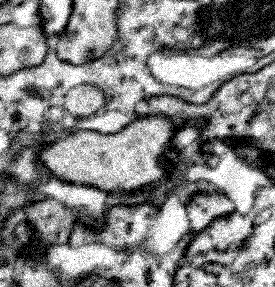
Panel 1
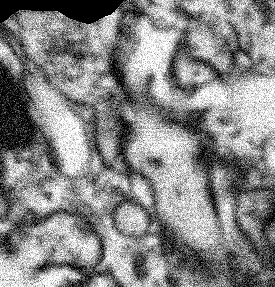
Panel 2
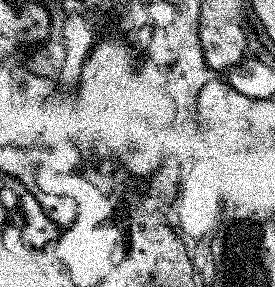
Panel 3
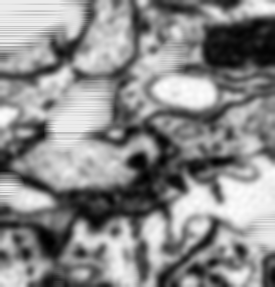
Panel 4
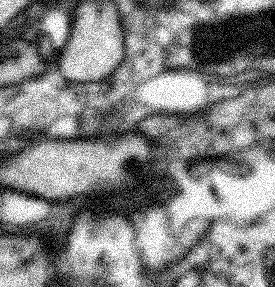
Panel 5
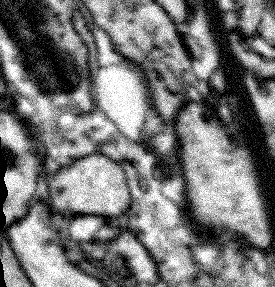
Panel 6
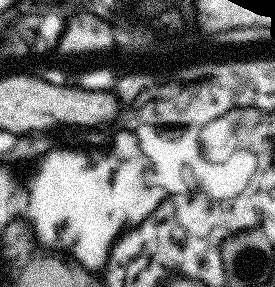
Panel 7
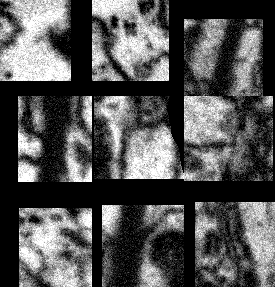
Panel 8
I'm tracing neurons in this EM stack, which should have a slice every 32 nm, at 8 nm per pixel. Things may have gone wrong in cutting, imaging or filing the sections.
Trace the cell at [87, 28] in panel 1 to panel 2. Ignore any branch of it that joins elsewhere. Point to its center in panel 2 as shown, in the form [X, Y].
[66, 237]

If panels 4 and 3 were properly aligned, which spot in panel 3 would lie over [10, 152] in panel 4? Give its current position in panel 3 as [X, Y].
[125, 17]

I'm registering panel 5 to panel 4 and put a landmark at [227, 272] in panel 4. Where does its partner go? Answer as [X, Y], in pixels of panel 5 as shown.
[229, 270]

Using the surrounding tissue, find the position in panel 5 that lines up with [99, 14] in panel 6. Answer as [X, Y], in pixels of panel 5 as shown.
[257, 93]

